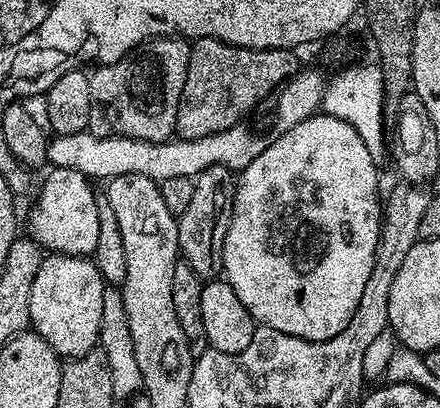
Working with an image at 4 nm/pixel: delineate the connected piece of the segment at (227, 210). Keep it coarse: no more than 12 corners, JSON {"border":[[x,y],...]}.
{"border":[[207,165],[178,219],[178,252],[203,280],[222,274],[231,167]]}

